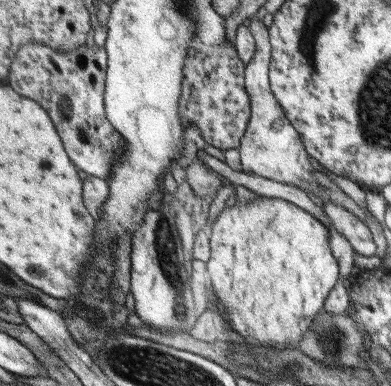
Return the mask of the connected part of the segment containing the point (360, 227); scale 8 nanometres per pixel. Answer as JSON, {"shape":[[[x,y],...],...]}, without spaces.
{"shape":[[[329,199],[322,202],[322,209],[323,213],[329,217],[330,225],[337,229],[341,237],[349,241],[354,252],[364,256],[375,255],[371,233],[363,221]]]}

